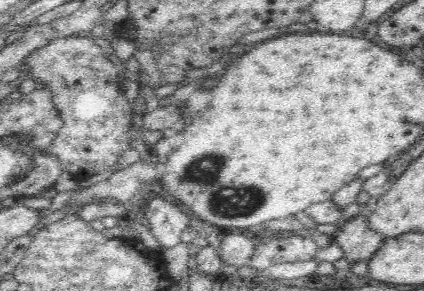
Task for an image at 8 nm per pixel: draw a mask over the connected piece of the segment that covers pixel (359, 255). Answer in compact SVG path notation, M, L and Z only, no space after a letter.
M363 211L339 225L332 242L343 249L349 264L357 261L368 262L384 244L384 237L368 227L368 213Z

